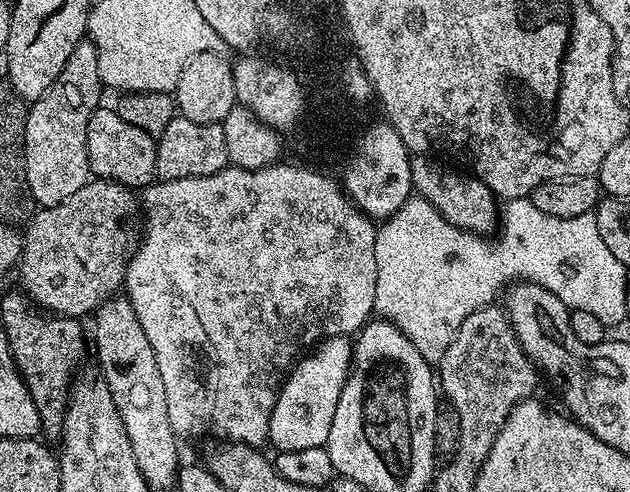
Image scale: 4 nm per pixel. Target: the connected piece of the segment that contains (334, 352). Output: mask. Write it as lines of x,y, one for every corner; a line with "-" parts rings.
348,336
325,337
288,371
276,396
274,412
270,412
268,442
276,445
277,451
328,445
334,408
338,408
338,396
342,396
342,388
352,369
352,343
353,339

